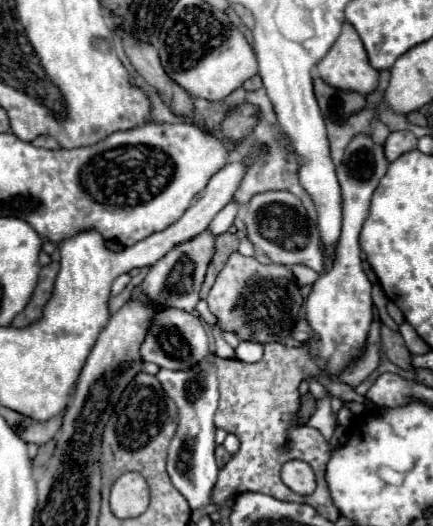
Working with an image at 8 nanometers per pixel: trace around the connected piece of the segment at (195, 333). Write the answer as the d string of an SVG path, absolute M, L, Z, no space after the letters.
M167 308L157 312L149 334L141 346L141 356L145 362L153 362L159 368L169 368L169 370L191 370L193 366L201 364L205 358L209 358L209 340L207 334L201 326L201 322L183 310Z

